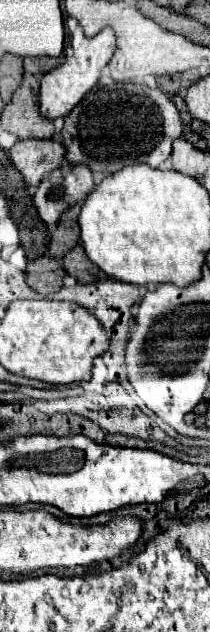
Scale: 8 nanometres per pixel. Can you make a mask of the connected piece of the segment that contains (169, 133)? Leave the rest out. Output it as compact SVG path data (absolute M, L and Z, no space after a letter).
M102 78L64 118L60 134L70 164L86 164L94 172L110 174L130 164L158 168L170 156L172 142L182 136L182 128L176 106L160 88Z

